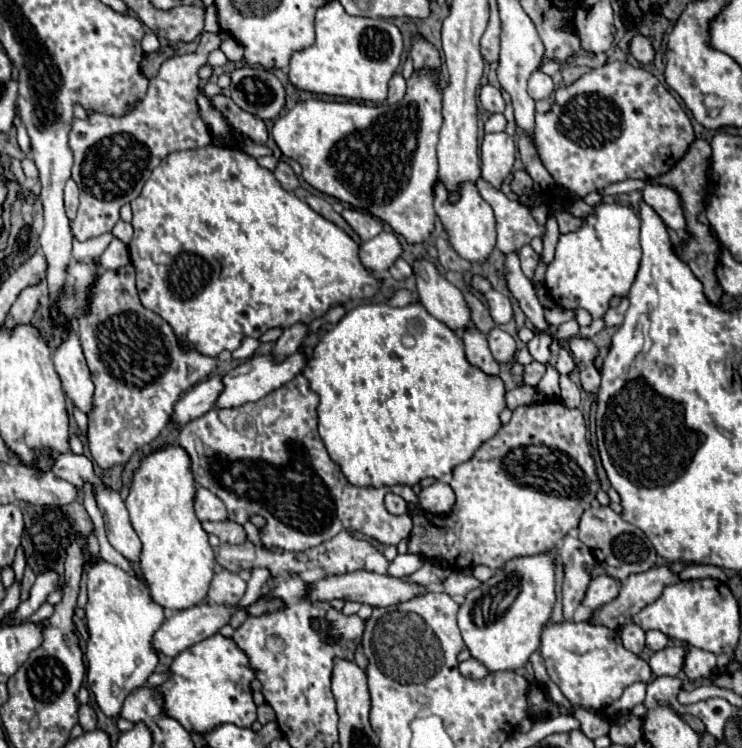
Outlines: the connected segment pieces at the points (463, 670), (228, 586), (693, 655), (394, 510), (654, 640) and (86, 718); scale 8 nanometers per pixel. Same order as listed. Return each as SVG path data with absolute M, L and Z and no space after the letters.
M466 660L466 662L460 662L460 674L466 676L466 678L484 678L488 674L486 668L480 668L480 664L476 664L476 660Z
M222 570L212 578L208 598L212 598L216 604L222 606L236 606L244 596L244 592L246 592L246 580L234 572Z
M688 646L688 656L684 662L684 674L688 676L688 680L702 680L702 678L710 678L716 670L718 664L718 656L694 646Z
M388 494L386 496L386 510L390 512L390 514L394 514L394 516L402 516L402 514L406 514L408 512L408 506L406 506L406 502L400 498L400 496L396 496L396 494Z
M656 630L646 632L646 646L648 646L652 652L658 652L658 650L666 648L666 644L668 644L668 638L666 638L662 632L656 632Z
M88 704L80 706L80 710L78 710L78 718L80 718L80 726L84 728L84 732L96 730L96 712L94 712Z

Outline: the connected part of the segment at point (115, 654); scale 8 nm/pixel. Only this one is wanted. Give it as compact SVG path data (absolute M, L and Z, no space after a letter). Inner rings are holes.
M98 560L88 570L88 602L86 602L86 622L90 630L90 640L86 648L88 660L88 684L96 698L96 704L106 716L116 718L122 710L122 702L128 694L142 688L148 676L158 664L158 654L152 650L152 634L164 622L164 610L152 604L148 588L138 576L128 574L116 564ZM110 684L120 686L120 694L112 696Z

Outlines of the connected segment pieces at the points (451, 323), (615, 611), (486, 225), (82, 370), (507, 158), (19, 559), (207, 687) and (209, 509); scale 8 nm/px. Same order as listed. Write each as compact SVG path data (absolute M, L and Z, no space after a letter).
M414 262L412 268L418 284L418 296L424 308L452 330L470 328L472 314L462 292L446 278L442 278L436 266L430 262Z
M666 564L652 566L648 572L632 574L622 582L620 594L612 602L604 604L604 608L600 608L600 612L592 618L592 622L618 630L628 616L634 616L644 606L658 600L662 590L668 584L676 584L676 582L680 582L680 576L672 572L670 566Z
M438 182L436 190L434 190L434 208L438 218L444 224L444 230L448 234L450 244L454 246L454 250L468 262L486 262L496 246L496 222L494 222L494 214L492 208L480 198L476 186L472 182L462 184L460 186L460 200L456 204L444 204L444 198L448 198L446 188Z
M72 330L68 340L52 354L52 360L54 360L56 372L62 380L62 388L66 392L66 396L74 402L74 406L78 410L82 410L84 414L90 414L90 410L94 408L92 406L94 384L92 384L92 376L86 366L76 330Z
M506 132L486 134L480 144L482 158L482 178L488 180L494 188L500 188L502 180L510 174L514 166L516 144L514 138Z
M18 548L18 552L16 552L16 560L14 560L14 564L12 564L12 570L14 570L14 574L16 574L16 582L18 582L18 584L22 582L22 576L24 576L24 568L26 568L24 552L22 552L22 548Z
M212 634L202 642L180 652L170 664L170 678L156 686L162 694L166 716L178 720L190 732L212 730L218 724L236 724L240 728L252 728L256 722L256 704L252 700L250 682L256 678L256 670L250 668L250 658L234 638Z
M196 486L194 512L198 520L226 520L226 508L220 498L202 486Z

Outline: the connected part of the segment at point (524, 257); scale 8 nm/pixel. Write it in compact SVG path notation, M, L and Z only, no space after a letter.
M526 244L526 246L522 246L522 250L518 252L518 256L520 256L520 264L522 264L522 272L524 272L524 276L526 276L526 278L532 278L534 268L536 268L536 264L538 264L538 256L536 256L536 252L532 250L530 244Z

